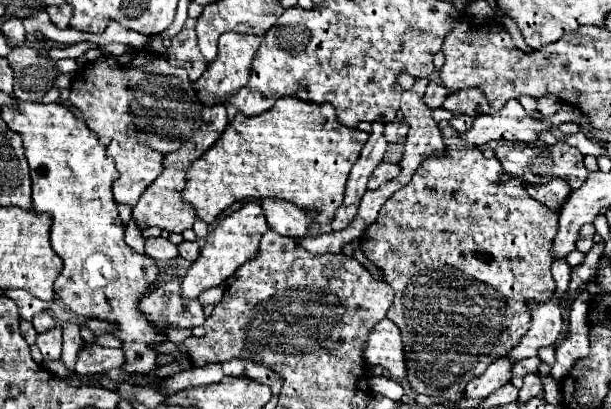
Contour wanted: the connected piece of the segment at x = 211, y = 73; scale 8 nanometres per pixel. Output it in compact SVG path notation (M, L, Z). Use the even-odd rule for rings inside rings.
M224 33L218 41L218 55L214 61L210 61L206 73L202 75L202 79L198 81L198 99L204 105L216 105L216 103L226 103L232 95L238 93L238 89L242 89L250 77L250 65L254 59L254 53L258 51L260 43L264 41L264 37L260 35L252 35L252 33Z

